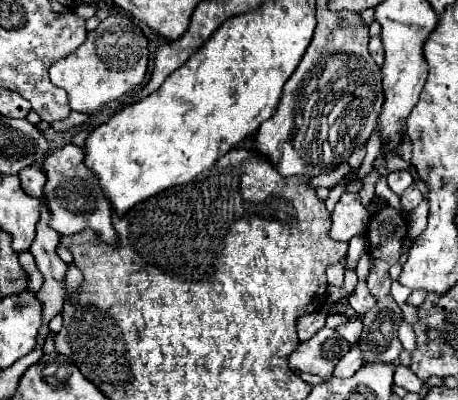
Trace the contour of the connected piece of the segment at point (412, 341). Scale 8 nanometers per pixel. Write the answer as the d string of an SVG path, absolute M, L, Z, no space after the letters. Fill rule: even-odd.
M402 317L402 323L398 329L398 338L403 348L409 352L413 352L416 347L416 336L411 325L409 325Z

